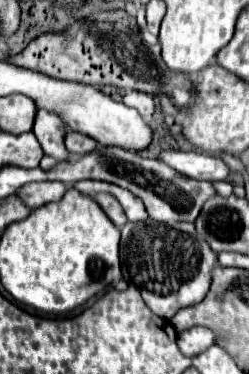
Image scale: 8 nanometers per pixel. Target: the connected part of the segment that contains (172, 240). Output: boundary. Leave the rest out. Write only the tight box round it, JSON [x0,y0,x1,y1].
[120,219,216,319]

